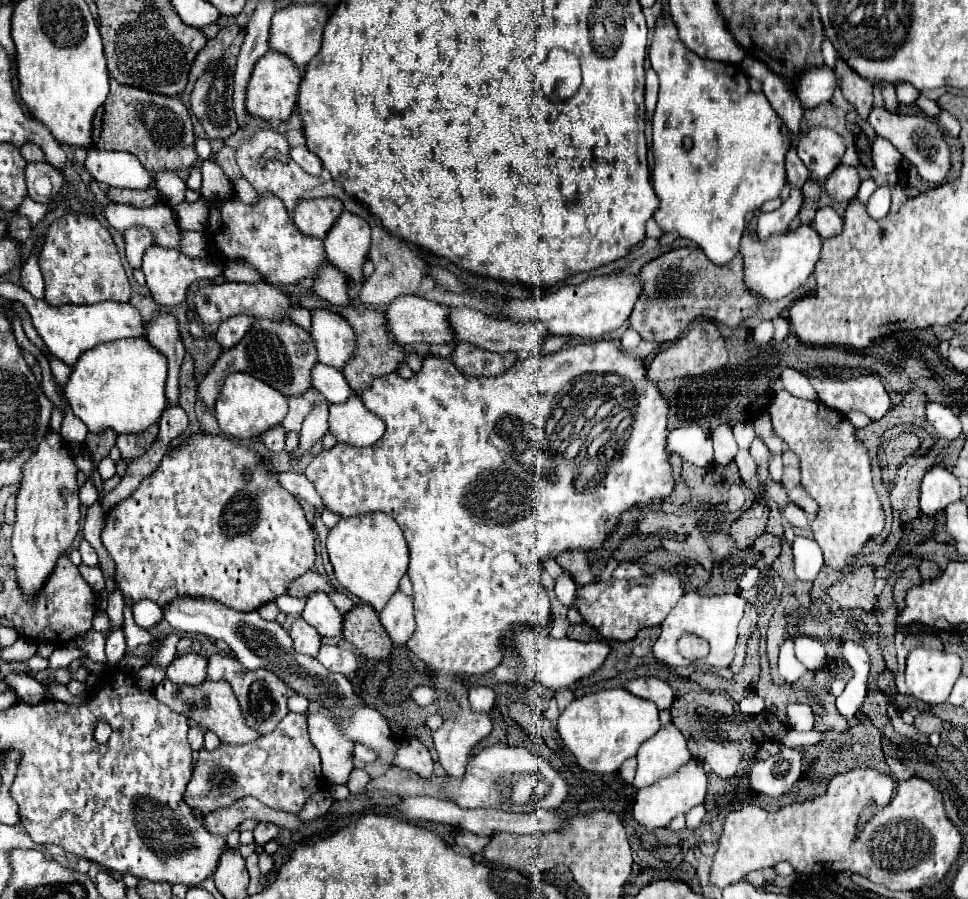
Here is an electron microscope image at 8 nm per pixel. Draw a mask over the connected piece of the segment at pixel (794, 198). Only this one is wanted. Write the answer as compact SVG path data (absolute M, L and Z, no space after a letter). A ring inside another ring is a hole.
M792 189L790 197L782 203L780 209L772 213L762 213L758 217L758 239L768 239L772 233L784 233L790 225L790 221L798 215L800 207L804 203L804 195L800 189Z

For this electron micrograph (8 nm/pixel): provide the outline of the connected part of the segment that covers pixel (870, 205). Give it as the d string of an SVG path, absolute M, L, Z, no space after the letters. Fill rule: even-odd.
M878 185L874 195L870 197L870 201L866 203L866 209L868 209L872 219L884 217L890 209L890 187L888 185Z

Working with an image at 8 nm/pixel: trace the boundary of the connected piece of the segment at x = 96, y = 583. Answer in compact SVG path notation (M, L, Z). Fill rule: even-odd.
M80 565L78 571L82 573L82 577L88 581L88 585L94 589L94 591L102 591L104 589L104 575L98 567L88 567L88 565Z

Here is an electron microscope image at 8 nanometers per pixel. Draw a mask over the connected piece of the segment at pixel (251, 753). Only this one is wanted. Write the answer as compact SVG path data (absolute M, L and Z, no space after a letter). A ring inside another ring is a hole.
M288 713L272 735L262 735L248 745L222 743L214 751L200 749L190 783L184 791L184 803L204 817L212 811L230 807L234 799L256 797L272 809L298 815L306 801L318 791L320 777L320 753L308 737L306 715Z

